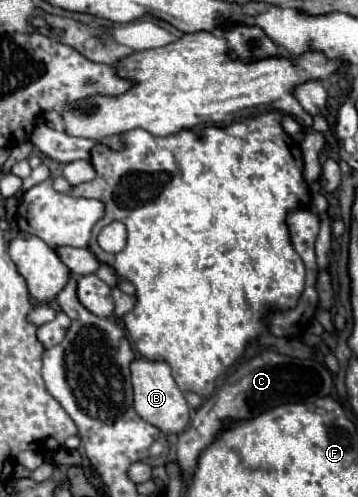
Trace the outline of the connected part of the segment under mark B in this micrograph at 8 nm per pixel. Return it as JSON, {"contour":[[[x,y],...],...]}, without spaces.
{"contour":[[[134,358],[130,364],[132,374],[132,388],[134,388],[134,408],[136,412],[158,430],[166,434],[182,432],[190,420],[188,404],[184,400],[182,390],[176,386],[170,366],[164,360],[148,360],[148,358]]]}

